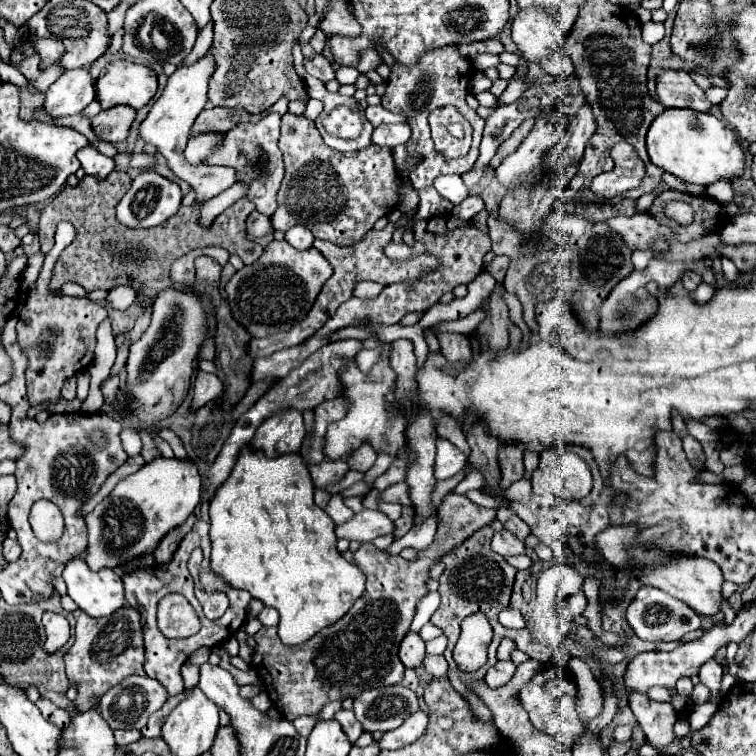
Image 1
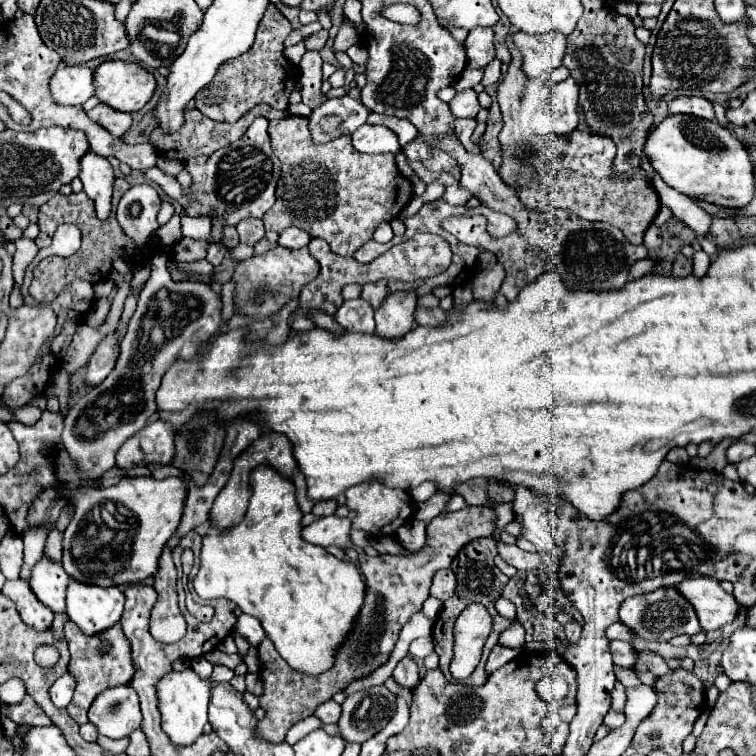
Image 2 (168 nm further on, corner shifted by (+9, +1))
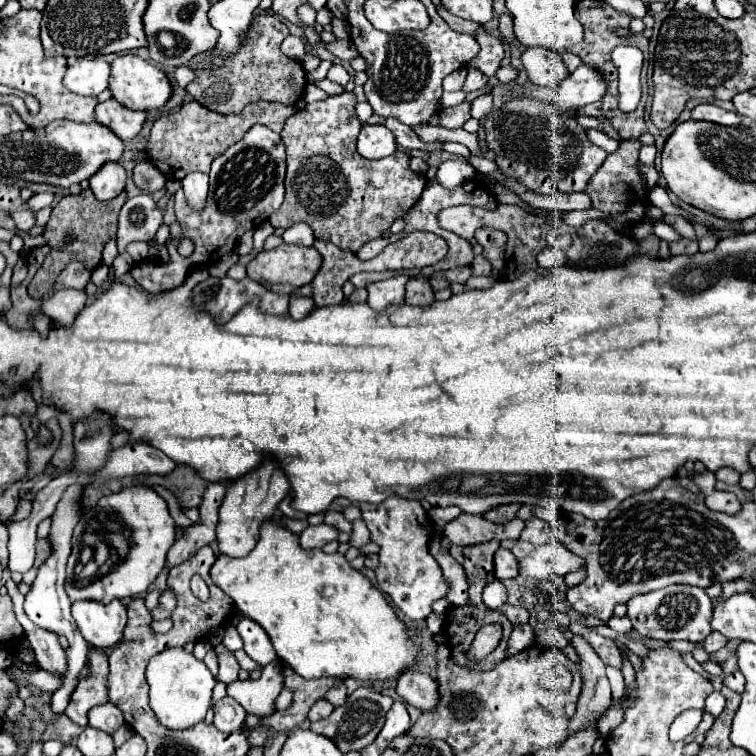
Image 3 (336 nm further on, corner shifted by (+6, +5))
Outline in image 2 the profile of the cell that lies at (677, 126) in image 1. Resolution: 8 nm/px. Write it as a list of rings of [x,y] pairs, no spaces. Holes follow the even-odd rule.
[[[670,114],[650,130],[644,142],[644,154],[662,180],[686,196],[732,208],[746,206],[754,196],[754,166],[748,150],[730,130],[714,120]]]

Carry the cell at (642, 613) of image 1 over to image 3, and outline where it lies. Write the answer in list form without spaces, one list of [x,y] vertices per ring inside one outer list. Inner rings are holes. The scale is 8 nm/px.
[[[669,586],[663,590],[647,592],[627,602],[627,616],[633,622],[633,630],[655,640],[689,640],[703,642],[711,634],[713,602],[703,588],[697,586]]]

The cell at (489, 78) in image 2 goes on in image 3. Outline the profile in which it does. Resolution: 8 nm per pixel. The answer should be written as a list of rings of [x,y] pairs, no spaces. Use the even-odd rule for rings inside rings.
[[[477,28],[477,34],[475,34],[475,40],[479,42],[481,50],[477,54],[477,58],[473,58],[473,62],[467,62],[467,66],[471,68],[477,68],[481,74],[485,74],[487,78],[493,78],[503,56],[505,56],[505,48],[503,48],[503,42],[497,40],[495,36],[487,34],[481,28]]]

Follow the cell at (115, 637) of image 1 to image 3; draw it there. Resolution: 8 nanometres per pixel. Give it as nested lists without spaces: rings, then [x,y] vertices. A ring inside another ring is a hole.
[[[93,650],[89,654],[89,668],[91,676],[77,684],[77,690],[73,690],[73,698],[69,698],[69,706],[65,708],[65,716],[79,726],[87,726],[87,712],[93,706],[107,702],[107,654],[101,650]]]

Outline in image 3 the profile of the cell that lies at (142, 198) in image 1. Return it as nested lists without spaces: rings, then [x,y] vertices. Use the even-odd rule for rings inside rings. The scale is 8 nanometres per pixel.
[[[137,196],[125,202],[119,214],[119,230],[117,230],[117,246],[119,254],[125,250],[129,242],[135,240],[151,240],[157,228],[163,224],[163,210],[153,204],[149,208],[149,196]]]

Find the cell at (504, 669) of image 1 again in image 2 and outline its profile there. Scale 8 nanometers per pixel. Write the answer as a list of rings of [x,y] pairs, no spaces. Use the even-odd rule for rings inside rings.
[[[494,646],[488,662],[486,662],[486,674],[494,674],[498,668],[502,668],[504,664],[508,664],[510,660],[514,660],[524,648],[504,648],[504,646]]]

